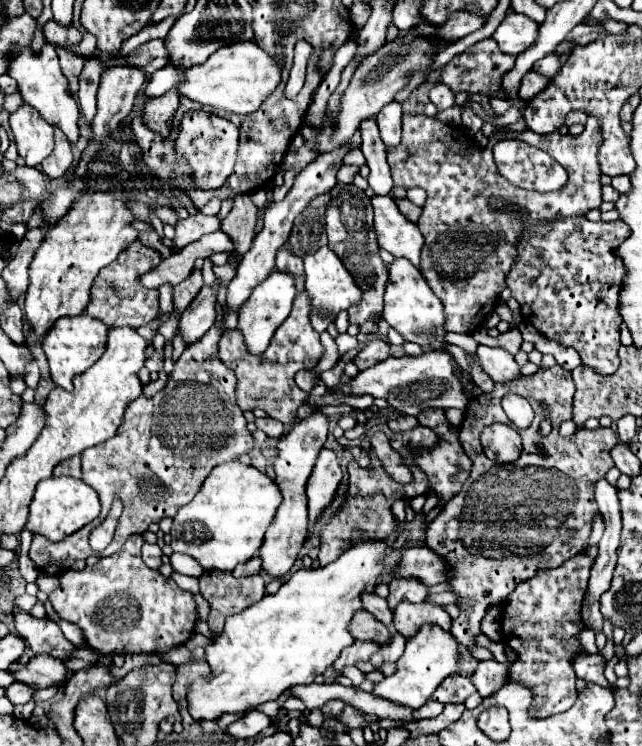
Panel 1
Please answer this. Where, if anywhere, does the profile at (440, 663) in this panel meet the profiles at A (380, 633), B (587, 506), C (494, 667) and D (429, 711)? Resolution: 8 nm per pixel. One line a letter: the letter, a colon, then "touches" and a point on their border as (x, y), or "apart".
A: apart
B: touches (457, 665)
C: apart
D: touches (422, 704)

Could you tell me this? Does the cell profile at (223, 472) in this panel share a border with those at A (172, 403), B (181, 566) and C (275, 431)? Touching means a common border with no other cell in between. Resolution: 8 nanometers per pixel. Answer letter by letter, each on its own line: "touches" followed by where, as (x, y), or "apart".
A: touches (202, 484)
B: touches (192, 557)
C: apart

